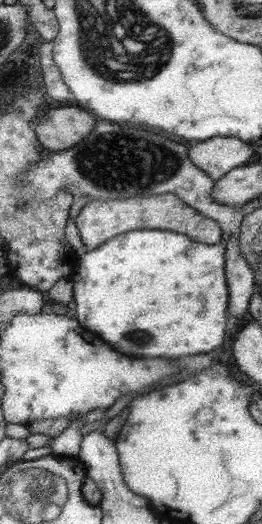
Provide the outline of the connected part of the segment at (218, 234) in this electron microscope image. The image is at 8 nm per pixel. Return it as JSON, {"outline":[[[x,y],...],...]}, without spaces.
{"outline":[[[172,193],[161,194],[160,196],[128,198],[127,200],[88,202],[75,218],[75,224],[87,252],[96,250],[100,244],[104,244],[112,236],[148,228],[184,233],[186,236],[191,237],[192,241],[200,241],[204,244],[218,244],[223,239],[223,231],[217,221],[204,216],[203,213],[192,208],[191,205],[188,205],[187,202],[182,201]]]}

